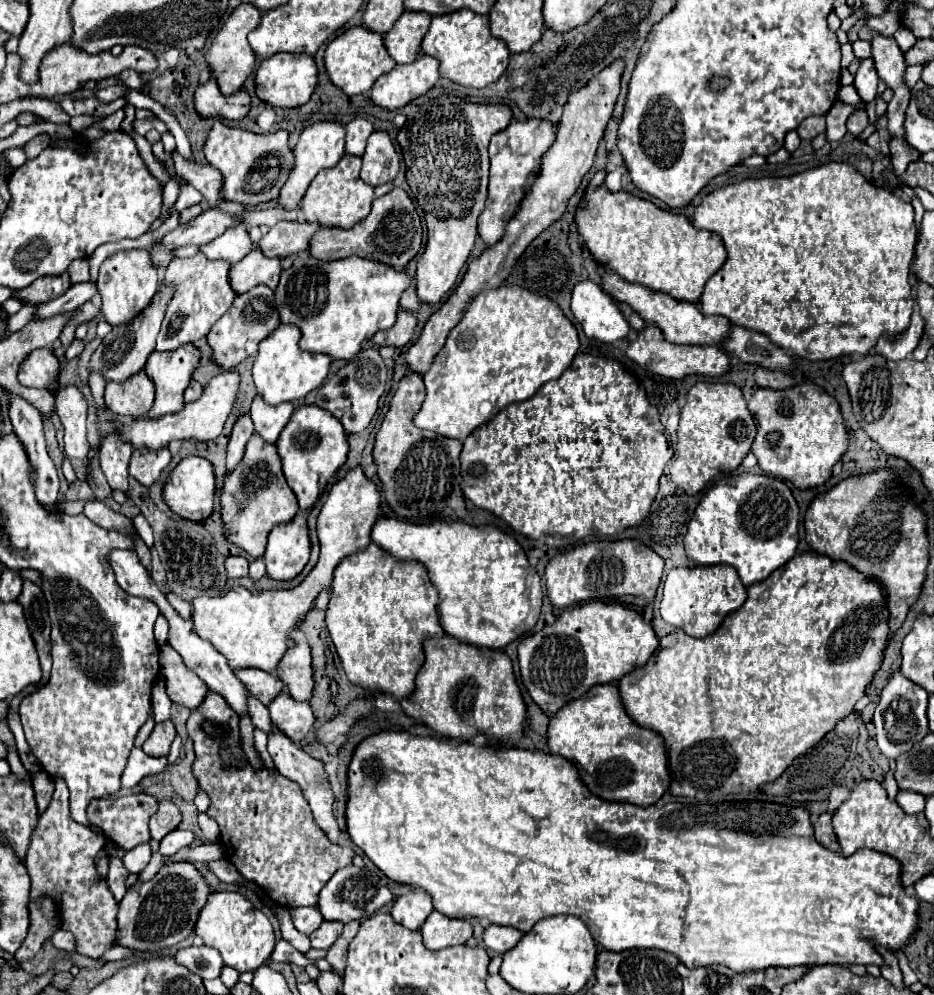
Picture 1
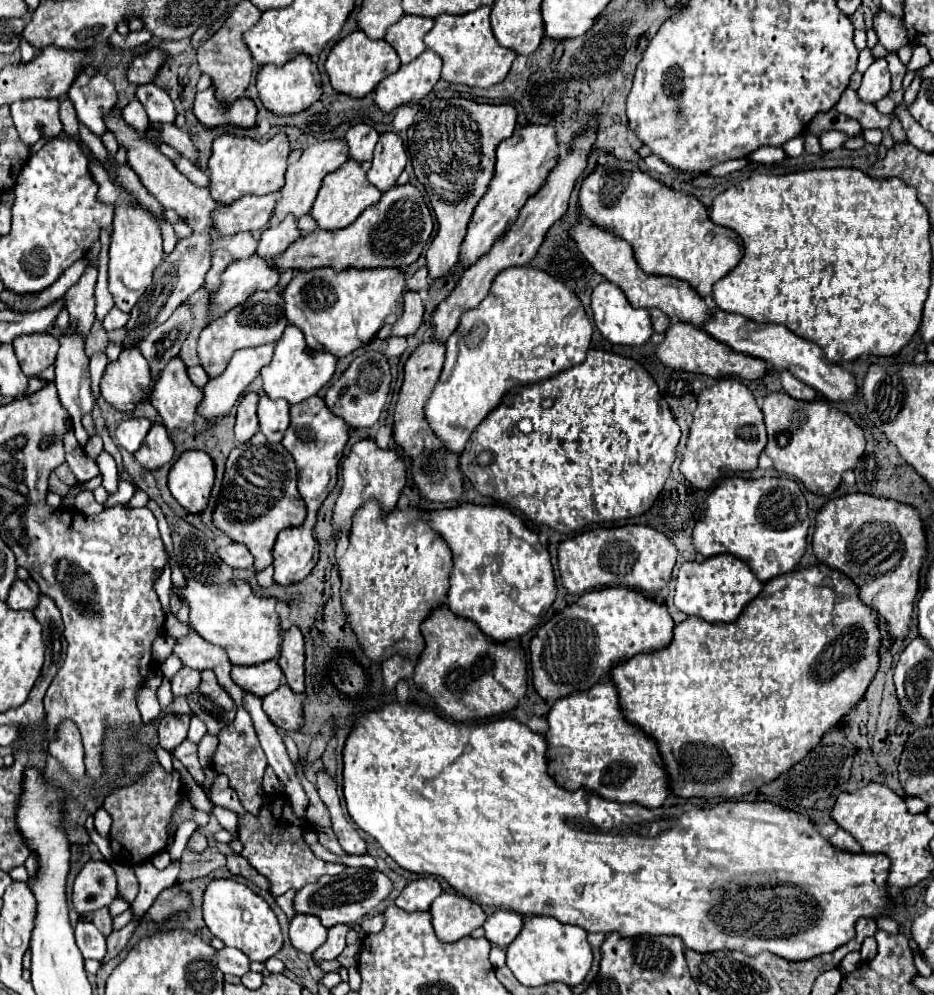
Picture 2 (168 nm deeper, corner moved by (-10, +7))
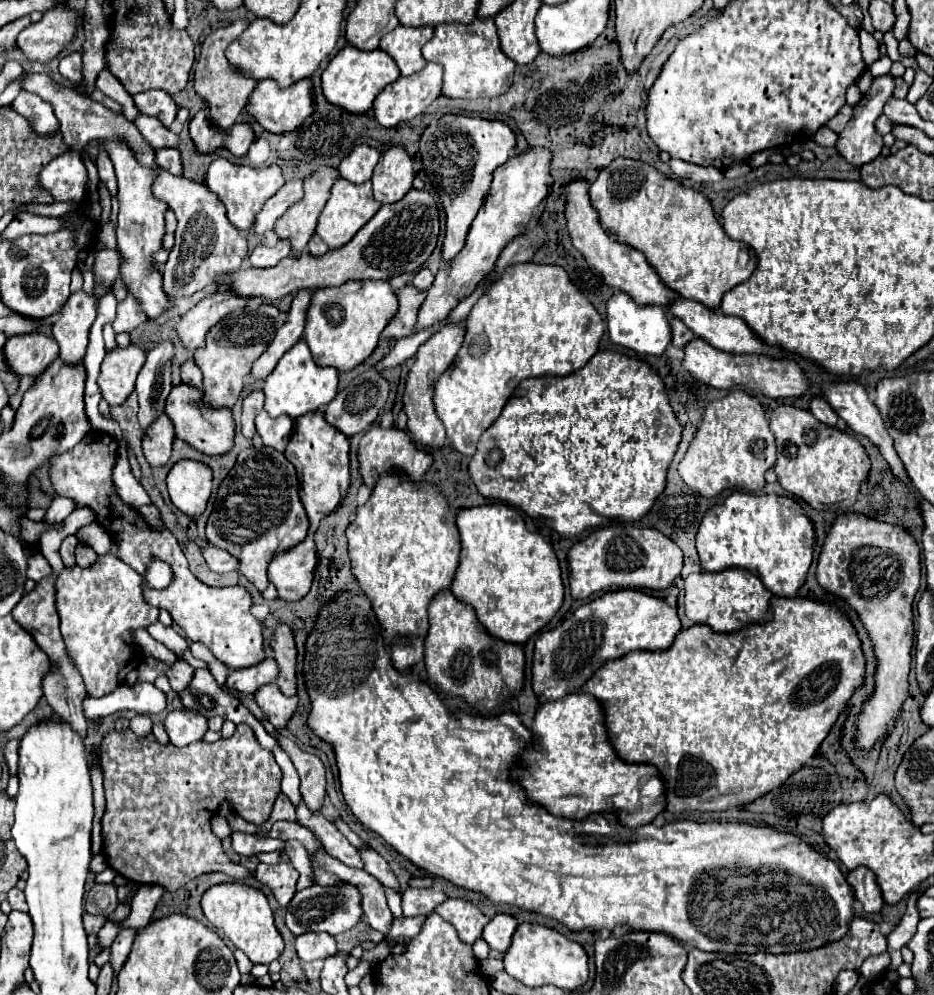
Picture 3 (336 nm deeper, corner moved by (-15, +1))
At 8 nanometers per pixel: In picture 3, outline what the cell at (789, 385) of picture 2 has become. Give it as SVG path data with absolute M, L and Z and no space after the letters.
M815 397L815 399L809 403L809 407L811 407L811 413L815 415L815 419L819 419L823 425L827 425L827 427L837 427L839 415L831 409L831 405L829 405L825 399Z

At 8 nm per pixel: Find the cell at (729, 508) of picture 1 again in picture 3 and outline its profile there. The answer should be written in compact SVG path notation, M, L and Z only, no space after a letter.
M733 493L721 505L715 505L703 517L697 531L697 551L705 571L723 571L743 567L757 575L777 597L795 597L805 583L813 559L815 529L791 497Z

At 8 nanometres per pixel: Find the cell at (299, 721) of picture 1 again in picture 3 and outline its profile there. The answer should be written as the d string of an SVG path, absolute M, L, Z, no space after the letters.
M263 685L263 687L259 687L259 691L253 697L259 703L259 707L263 709L263 713L267 715L267 719L277 729L287 725L287 721L291 719L291 715L295 713L295 707L297 707L297 697L283 695L277 685Z

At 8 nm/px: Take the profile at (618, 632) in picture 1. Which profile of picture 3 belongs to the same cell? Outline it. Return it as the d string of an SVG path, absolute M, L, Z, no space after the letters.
M631 589L605 593L595 601L581 605L571 619L537 637L531 667L533 691L537 697L547 701L561 699L563 695L579 691L595 669L609 659L619 659L637 649L669 649L679 631L681 623L677 609L667 605L663 599Z

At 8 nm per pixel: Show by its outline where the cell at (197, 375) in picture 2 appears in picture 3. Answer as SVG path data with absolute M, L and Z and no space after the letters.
M187 359L187 361L181 365L181 381L183 381L185 385L191 385L191 387L201 389L203 375L201 375L199 367L197 367L197 365L195 365L191 359Z

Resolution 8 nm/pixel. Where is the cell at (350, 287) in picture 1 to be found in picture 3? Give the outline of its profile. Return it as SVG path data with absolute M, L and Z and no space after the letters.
M347 281L339 287L317 289L307 311L303 339L317 365L351 371L361 365L377 347L383 327L397 311L397 297L387 281Z

